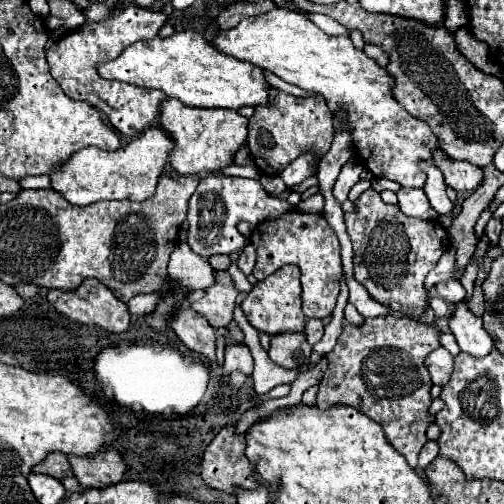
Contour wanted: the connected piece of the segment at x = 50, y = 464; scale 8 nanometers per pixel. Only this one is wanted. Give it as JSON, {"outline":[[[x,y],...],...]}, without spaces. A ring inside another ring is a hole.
{"outline":[[[53,452],[53,456],[47,456],[41,464],[33,466],[33,472],[49,474],[49,476],[57,478],[65,486],[67,492],[79,492],[81,490],[77,478],[71,472],[71,466],[69,466],[65,454],[61,454],[61,452]]]}

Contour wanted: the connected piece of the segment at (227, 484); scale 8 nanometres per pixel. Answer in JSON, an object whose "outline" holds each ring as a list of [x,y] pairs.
{"outline":[[[231,420],[207,446],[201,476],[209,486],[225,492],[233,492],[235,486],[245,490],[257,488],[259,478],[245,456],[245,438],[235,436],[235,420]]]}

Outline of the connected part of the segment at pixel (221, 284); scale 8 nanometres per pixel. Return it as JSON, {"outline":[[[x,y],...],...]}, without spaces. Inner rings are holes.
{"outline":[[[221,270],[217,272],[217,282],[211,288],[207,288],[207,296],[197,304],[191,304],[191,308],[205,316],[213,328],[223,328],[233,320],[237,294],[239,292],[231,282],[229,272]]]}

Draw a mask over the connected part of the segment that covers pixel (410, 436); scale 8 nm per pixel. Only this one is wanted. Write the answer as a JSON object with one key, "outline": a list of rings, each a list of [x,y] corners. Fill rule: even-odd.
{"outline":[[[377,316],[367,318],[363,326],[343,324],[343,332],[335,348],[325,356],[329,366],[319,382],[317,406],[347,404],[381,424],[387,440],[415,468],[417,456],[427,442],[425,430],[433,422],[427,414],[431,404],[431,378],[423,364],[425,356],[441,346],[441,330],[437,324],[425,324],[409,316]]]}

